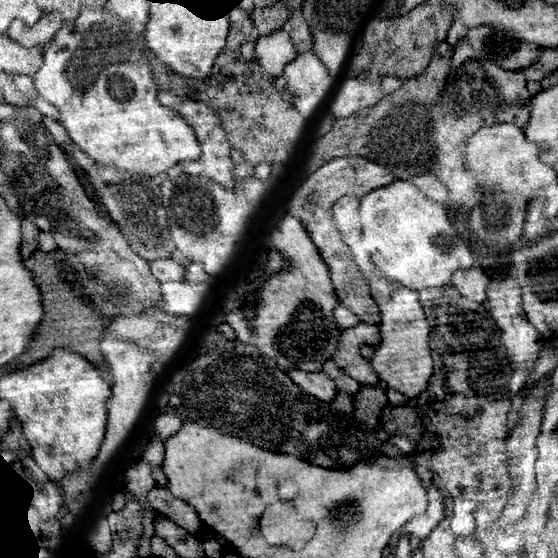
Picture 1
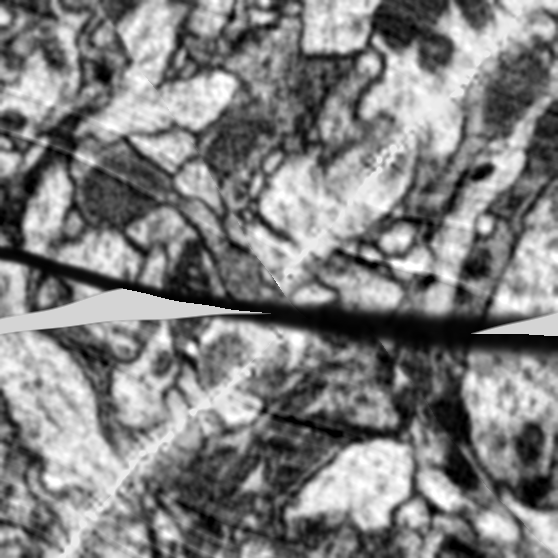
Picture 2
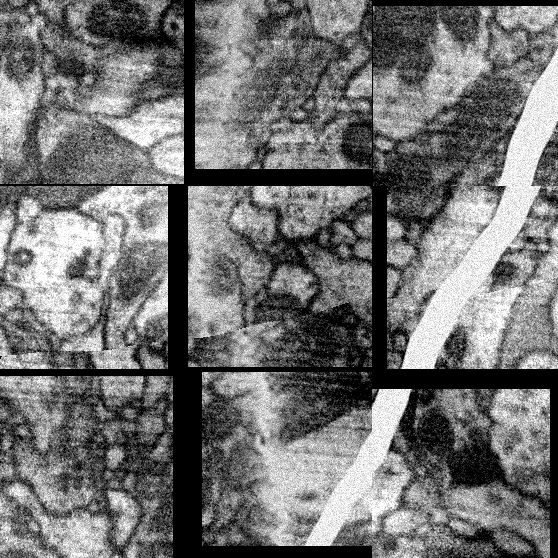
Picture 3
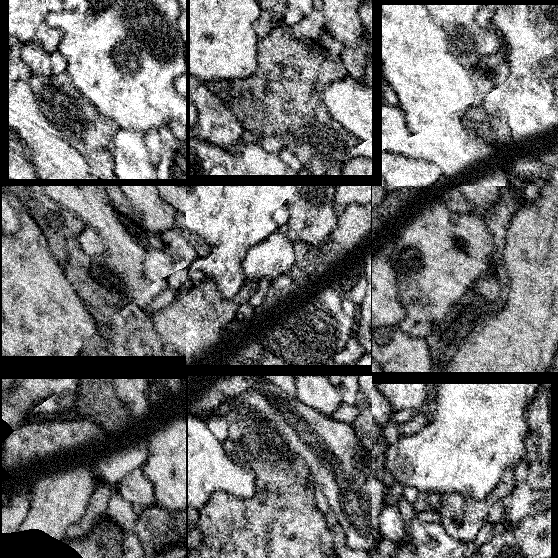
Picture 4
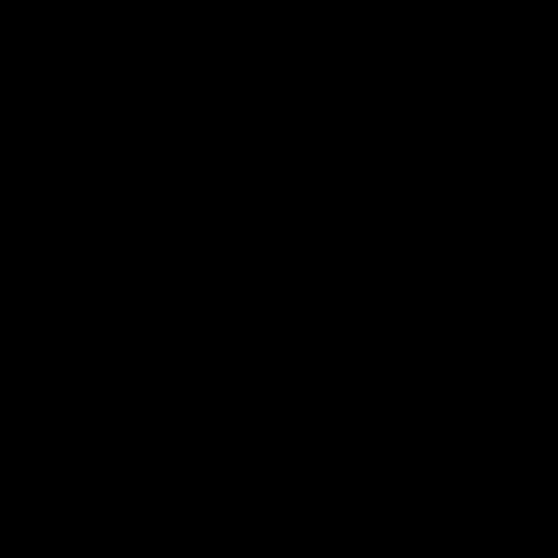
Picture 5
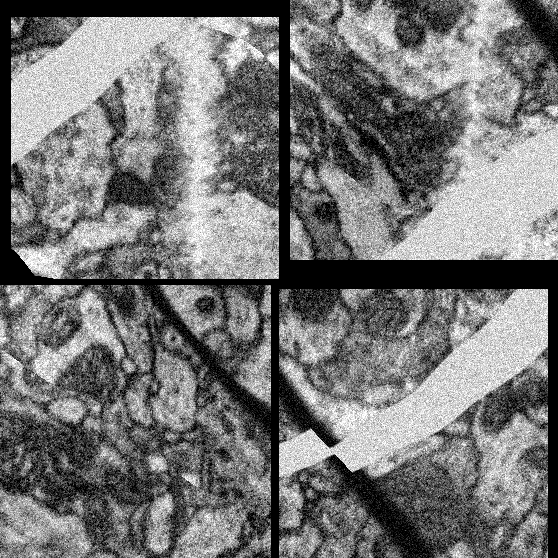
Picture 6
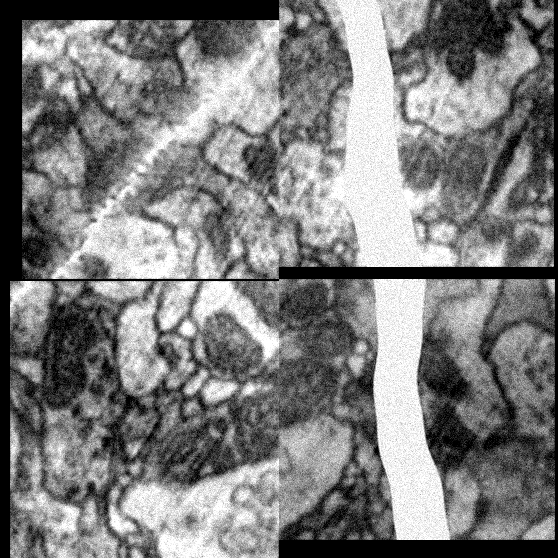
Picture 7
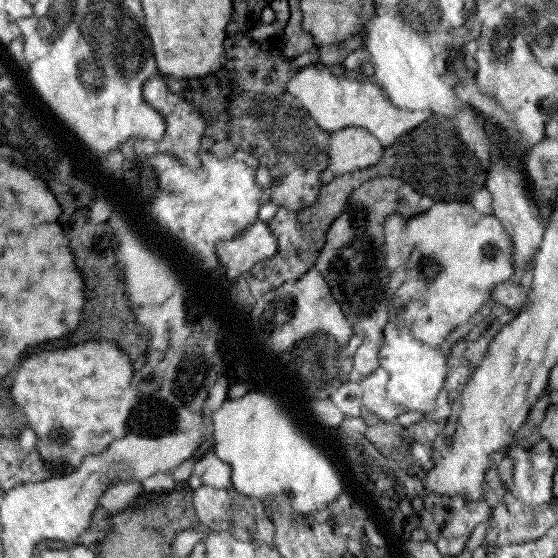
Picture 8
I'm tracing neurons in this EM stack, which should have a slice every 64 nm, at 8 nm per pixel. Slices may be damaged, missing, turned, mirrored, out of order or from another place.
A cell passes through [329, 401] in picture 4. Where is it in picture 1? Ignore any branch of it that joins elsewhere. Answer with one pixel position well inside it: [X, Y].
[318, 385]

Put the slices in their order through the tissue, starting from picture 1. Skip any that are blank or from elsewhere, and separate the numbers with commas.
1, 7, 6, 3, 8, 2, 4

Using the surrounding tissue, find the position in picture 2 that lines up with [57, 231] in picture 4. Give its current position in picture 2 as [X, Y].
[510, 216]

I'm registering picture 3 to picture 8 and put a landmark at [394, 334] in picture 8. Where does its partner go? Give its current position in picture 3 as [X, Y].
[98, 329]

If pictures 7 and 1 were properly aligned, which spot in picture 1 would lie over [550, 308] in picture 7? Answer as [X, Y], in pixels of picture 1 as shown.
[39, 341]

